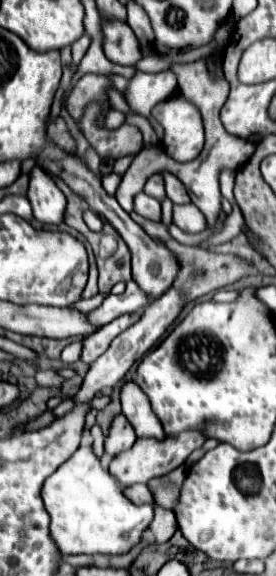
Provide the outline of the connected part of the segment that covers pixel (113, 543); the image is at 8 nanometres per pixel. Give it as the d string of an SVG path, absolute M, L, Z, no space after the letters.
M77 448L77 452L45 480L41 498L51 516L51 540L61 554L123 554L141 540L143 530L147 530L153 520L153 506L135 506L129 502L121 492L121 484L107 472L107 466L95 458L91 448Z

